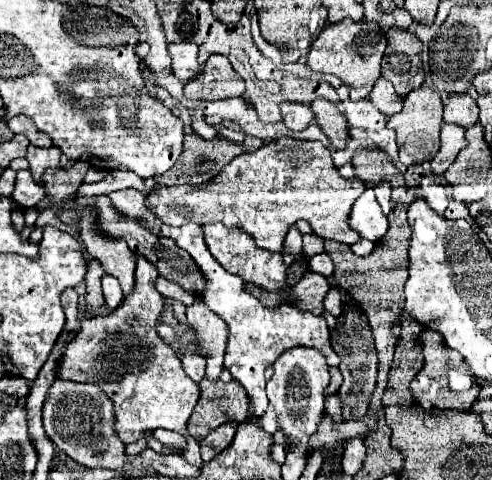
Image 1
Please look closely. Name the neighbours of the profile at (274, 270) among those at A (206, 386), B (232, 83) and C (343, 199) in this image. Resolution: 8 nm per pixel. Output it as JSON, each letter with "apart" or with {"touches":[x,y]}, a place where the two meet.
{"A":"apart","B":"apart","C":{"touches":[252,238]}}

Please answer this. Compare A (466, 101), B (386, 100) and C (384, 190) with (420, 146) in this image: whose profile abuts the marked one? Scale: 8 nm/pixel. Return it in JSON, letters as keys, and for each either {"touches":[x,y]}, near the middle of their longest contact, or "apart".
{"A":{"touches":[442,113]},"B":{"touches":[401,110]},"C":"apart"}

